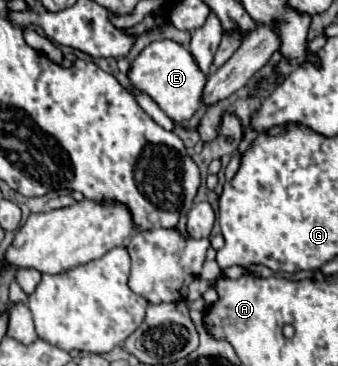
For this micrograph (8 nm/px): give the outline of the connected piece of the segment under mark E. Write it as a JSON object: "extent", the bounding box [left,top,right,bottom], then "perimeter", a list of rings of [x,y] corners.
{"extent":[128,40,208,122],"perimeter":[[[158,40],[146,46],[132,62],[128,78],[138,90],[146,92],[174,122],[186,122],[200,110],[204,102],[204,86],[208,80],[190,50],[172,40]]]}

